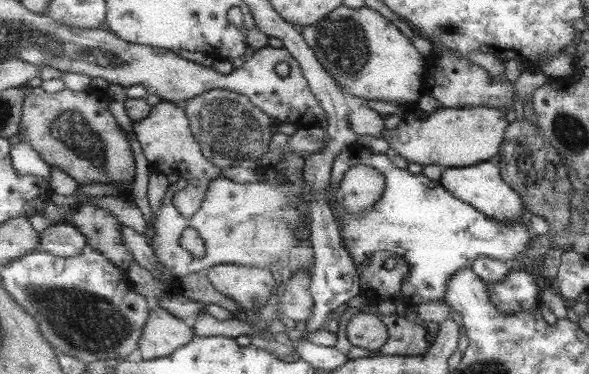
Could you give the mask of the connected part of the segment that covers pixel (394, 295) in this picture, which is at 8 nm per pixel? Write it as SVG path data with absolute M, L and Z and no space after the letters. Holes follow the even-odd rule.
M378 251L375 255L364 261L363 265L355 265L359 286L357 295L364 298L368 304L379 303L384 300L394 302L403 299L401 288L410 273L407 265L393 252ZM389 258L397 261L397 266L391 271L384 268L385 261Z

